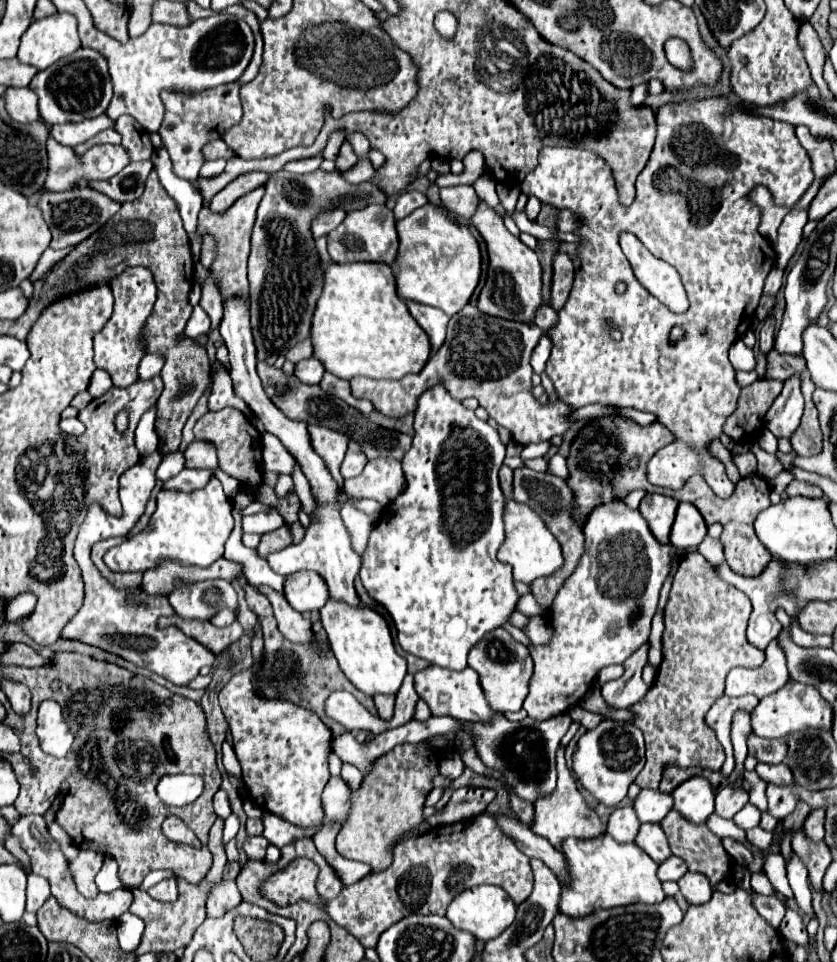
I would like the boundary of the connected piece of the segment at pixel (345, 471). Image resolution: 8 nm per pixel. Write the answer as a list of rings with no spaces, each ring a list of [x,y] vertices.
[[[351,442],[349,448],[347,448],[347,454],[345,454],[345,460],[341,464],[341,474],[344,479],[355,478],[361,474],[363,466],[365,466],[367,458],[365,454],[361,452],[361,446],[357,442]]]

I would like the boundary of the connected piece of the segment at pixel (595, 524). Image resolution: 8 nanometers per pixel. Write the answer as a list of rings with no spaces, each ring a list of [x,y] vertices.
[[[613,502],[597,506],[585,528],[585,552],[575,568],[575,572],[565,580],[549,608],[549,624],[553,636],[549,644],[529,644],[529,654],[533,656],[533,680],[529,680],[529,694],[523,702],[527,714],[535,720],[547,720],[551,716],[563,714],[569,708],[581,704],[585,692],[593,684],[601,668],[611,664],[623,664],[641,644],[649,640],[651,618],[657,610],[659,590],[669,574],[671,546],[663,546],[653,540],[645,518],[639,510],[629,510],[625,502]]]

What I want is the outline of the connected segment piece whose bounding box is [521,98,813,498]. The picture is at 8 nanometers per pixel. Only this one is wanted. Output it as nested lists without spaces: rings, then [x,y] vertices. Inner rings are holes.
[[[727,98],[667,102],[657,110],[655,146],[647,166],[637,178],[637,194],[631,206],[619,204],[609,166],[587,150],[545,146],[539,152],[537,168],[521,182],[523,194],[537,196],[555,208],[571,210],[581,224],[573,232],[581,238],[577,244],[581,268],[575,272],[573,288],[565,306],[559,310],[557,324],[545,332],[553,344],[545,374],[551,378],[557,396],[565,400],[565,404],[571,404],[573,410],[587,404],[629,406],[655,414],[659,422],[671,430],[675,442],[655,452],[647,462],[647,480],[653,486],[679,490],[693,474],[701,474],[719,498],[727,498],[733,492],[735,486],[729,482],[721,460],[709,452],[709,444],[721,436],[721,426],[737,410],[741,394],[727,350],[751,328],[763,282],[775,266],[775,252],[769,240],[757,232],[759,208],[745,200],[745,196],[755,184],[763,184],[771,190],[777,206],[793,206],[811,182],[811,160],[795,136],[795,126],[765,116],[749,116],[749,112],[741,112],[739,102],[729,102]],[[663,188],[677,190],[663,192]],[[653,192],[659,192],[659,196],[655,198]],[[621,232],[635,234],[653,256],[677,268],[691,302],[687,312],[674,314],[639,284],[621,252]],[[619,280],[627,285],[625,294],[615,294],[613,290]],[[605,320],[611,320],[623,332],[621,342],[613,342],[605,334]],[[673,326],[685,328],[685,338],[669,344]]]

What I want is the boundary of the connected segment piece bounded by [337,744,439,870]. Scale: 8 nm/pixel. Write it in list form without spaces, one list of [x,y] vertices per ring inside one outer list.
[[[401,744],[389,750],[387,754],[379,756],[373,762],[373,768],[367,774],[363,774],[361,788],[357,792],[351,792],[351,812],[337,834],[337,852],[349,860],[367,862],[377,870],[387,868],[391,864],[393,840],[397,840],[403,832],[409,832],[423,820],[423,802],[433,788],[433,778],[437,776],[437,764],[439,754],[427,750],[423,744]]]

